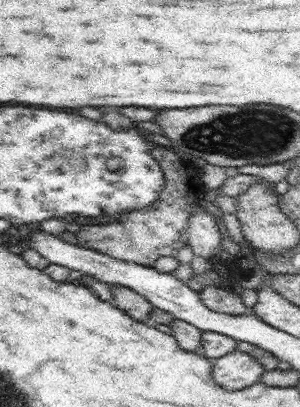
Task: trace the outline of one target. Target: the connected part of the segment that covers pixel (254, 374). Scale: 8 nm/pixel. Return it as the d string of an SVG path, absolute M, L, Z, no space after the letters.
M235 350L212 359L215 382L228 391L238 391L261 381L265 367L255 357Z

